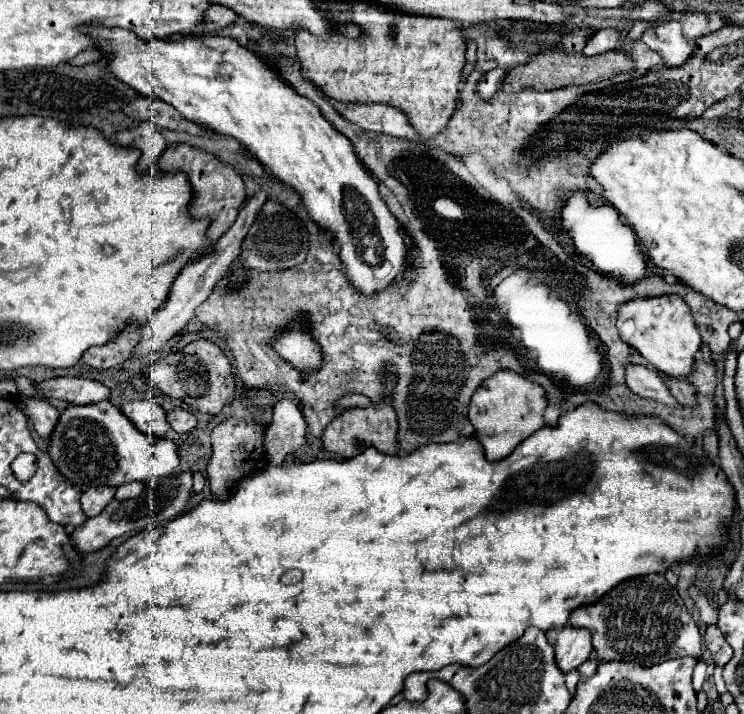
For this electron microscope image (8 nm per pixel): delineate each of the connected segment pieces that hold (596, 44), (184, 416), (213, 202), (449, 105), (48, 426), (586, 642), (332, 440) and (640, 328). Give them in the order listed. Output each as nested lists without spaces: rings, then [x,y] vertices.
[[[600,29],[600,31],[596,31],[596,33],[588,39],[588,43],[586,43],[586,47],[582,49],[582,53],[584,53],[584,55],[598,55],[598,53],[610,51],[610,49],[614,49],[616,43],[620,41],[620,35],[622,35],[620,29]]]
[[[174,409],[168,413],[168,423],[178,433],[190,433],[196,427],[196,417],[186,409]]]
[[[172,145],[162,153],[162,157],[158,159],[158,173],[162,175],[176,175],[176,173],[184,173],[192,185],[192,201],[188,205],[188,213],[194,215],[194,219],[202,219],[208,217],[210,225],[206,231],[206,241],[214,247],[216,241],[220,239],[220,235],[236,221],[238,209],[246,199],[246,191],[244,191],[244,183],[242,177],[230,167],[220,163],[216,157],[190,147],[190,145],[178,145],[172,149]]]
[[[348,1],[348,3],[320,3],[320,7],[324,7],[326,15],[330,19],[340,19],[340,21],[354,21],[358,23],[360,27],[364,27],[364,43],[352,43],[350,39],[316,39],[314,35],[308,35],[308,31],[298,31],[296,33],[296,49],[298,49],[298,59],[300,59],[300,65],[302,65],[302,77],[312,81],[326,97],[338,101],[338,103],[344,103],[344,105],[370,105],[370,103],[382,103],[382,105],[390,105],[390,107],[396,107],[400,109],[406,117],[408,117],[408,123],[414,127],[414,131],[422,137],[422,139],[432,139],[436,137],[448,123],[448,119],[452,117],[454,109],[456,109],[456,101],[458,101],[458,85],[460,85],[460,71],[464,67],[464,53],[466,53],[466,41],[462,37],[462,31],[460,31],[460,25],[456,21],[448,21],[448,19],[434,19],[434,17],[418,17],[418,15],[404,15],[404,13],[398,13],[398,11],[386,11],[386,9],[378,9],[374,5],[368,5],[364,1]]]
[[[20,397],[20,407],[24,407],[24,411],[28,411],[28,417],[34,421],[36,433],[48,443],[58,419],[60,419],[60,411],[50,407],[46,401],[36,401],[36,399],[28,399],[28,397]]]
[[[564,625],[546,631],[548,643],[556,649],[556,663],[562,673],[578,669],[592,653],[592,637],[584,627]]]
[[[390,401],[384,403],[372,403],[370,407],[356,407],[356,409],[346,409],[340,417],[336,417],[324,431],[322,441],[324,447],[330,453],[340,455],[342,459],[350,459],[358,453],[362,453],[366,447],[376,447],[380,453],[398,453],[398,419],[396,413],[390,405]]]
[[[656,297],[636,299],[624,303],[618,311],[616,323],[620,337],[632,345],[660,375],[672,379],[688,379],[696,367],[696,353],[700,351],[702,339],[694,325],[688,305],[680,297]]]

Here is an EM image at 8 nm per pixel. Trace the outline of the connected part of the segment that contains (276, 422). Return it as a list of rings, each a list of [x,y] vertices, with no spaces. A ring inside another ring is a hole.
[[[278,401],[274,419],[264,435],[264,451],[270,465],[280,465],[288,453],[306,445],[306,421],[292,401]]]

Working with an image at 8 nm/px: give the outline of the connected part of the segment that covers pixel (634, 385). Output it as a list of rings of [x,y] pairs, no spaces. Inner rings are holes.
[[[628,365],[626,383],[632,389],[632,393],[636,393],[640,397],[654,399],[668,407],[680,407],[680,403],[672,397],[668,385],[664,385],[664,381],[660,379],[660,375],[654,369],[648,369],[644,365]]]

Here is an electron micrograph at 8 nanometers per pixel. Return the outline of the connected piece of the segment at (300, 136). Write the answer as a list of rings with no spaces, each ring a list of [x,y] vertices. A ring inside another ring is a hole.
[[[104,31],[104,39],[114,41],[112,47],[106,49],[106,53],[114,55],[112,59],[108,59],[108,67],[120,81],[140,91],[142,95],[172,105],[184,119],[196,125],[208,127],[218,135],[234,137],[276,179],[290,185],[302,197],[308,215],[338,243],[338,255],[346,279],[358,293],[372,297],[396,283],[396,279],[408,269],[410,239],[408,235],[404,235],[400,221],[394,217],[394,213],[382,199],[378,183],[368,175],[366,167],[360,163],[352,141],[340,131],[336,131],[310,99],[298,95],[250,49],[238,45],[230,37],[218,35],[182,37],[180,41],[142,41],[136,39],[132,31]]]

